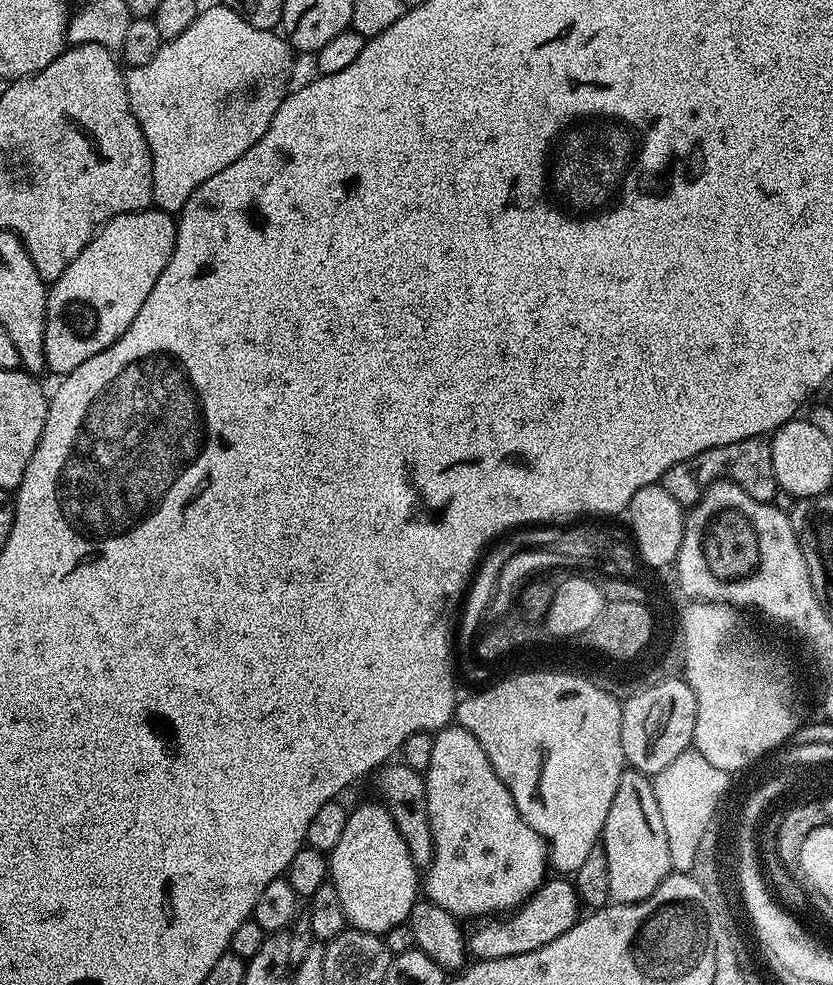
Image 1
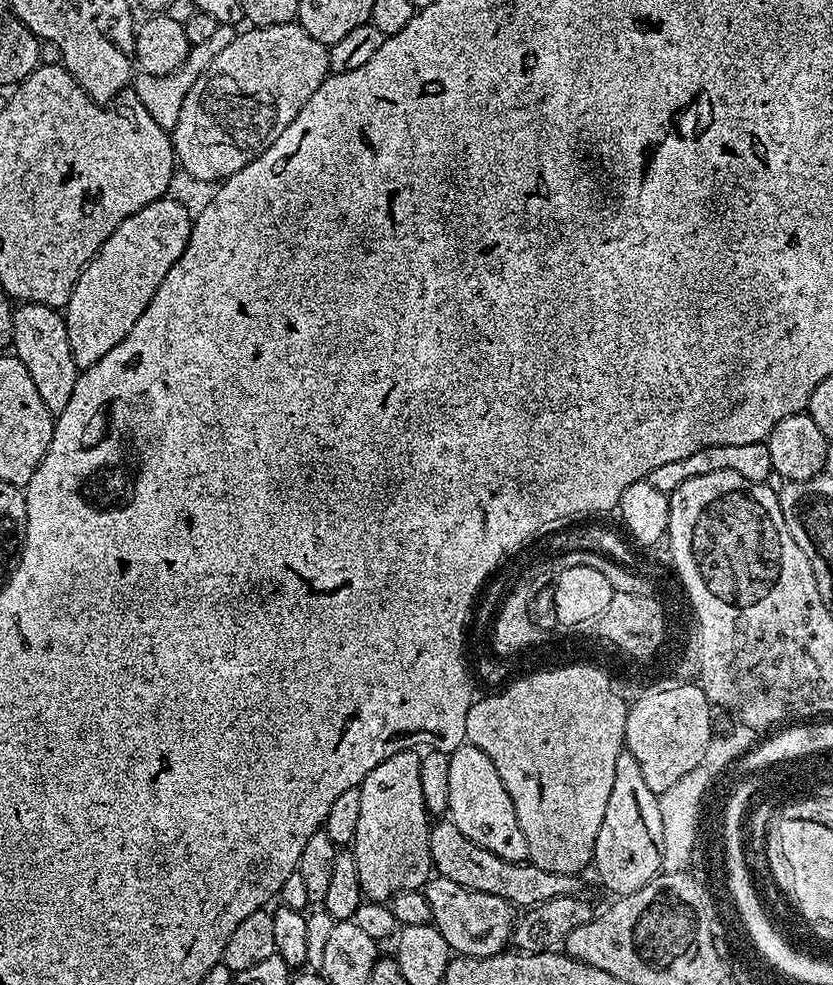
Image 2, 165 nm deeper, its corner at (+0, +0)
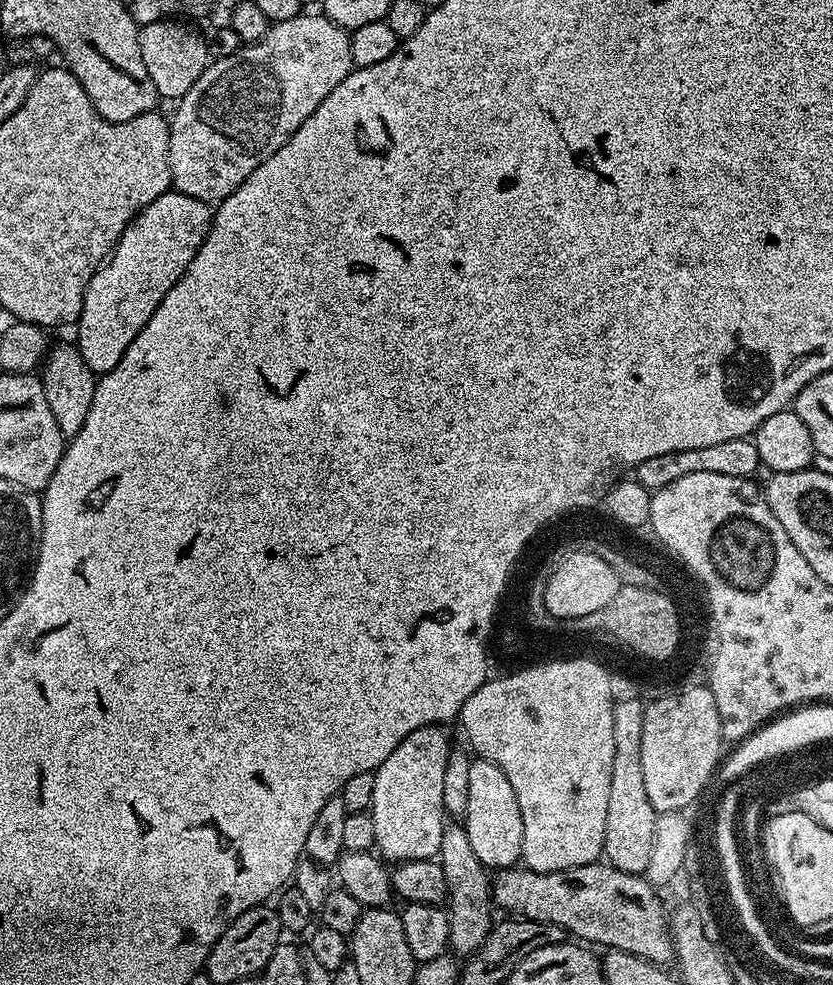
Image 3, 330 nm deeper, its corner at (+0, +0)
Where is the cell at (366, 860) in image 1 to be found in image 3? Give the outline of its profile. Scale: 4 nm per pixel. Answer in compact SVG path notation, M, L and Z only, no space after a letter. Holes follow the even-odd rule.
M428 724L414 730L395 748L374 771L374 802L370 815L374 822L375 851L385 861L403 862L405 860L430 860L439 857L442 846L442 834L446 817L444 817L444 783L450 780L448 773L448 736L443 727Z

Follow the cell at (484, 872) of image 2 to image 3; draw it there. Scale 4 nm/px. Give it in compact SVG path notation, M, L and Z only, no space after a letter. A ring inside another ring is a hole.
M597 862L595 864L587 864L586 866L574 866L570 870L558 870L557 872L529 872L527 868L523 866L513 866L497 871L494 876L494 883L492 886L492 898L497 909L505 908L505 913L511 914L516 918L523 918L525 920L548 920L551 924L556 924L558 927L567 930L569 933L572 932L581 941L587 942L589 945L601 944L604 950L615 950L618 952L629 952L635 956L641 956L644 960L650 960L654 964L661 966L667 965L667 960L671 961L674 956L674 949L672 947L672 938L669 932L670 920L666 915L664 916L664 910L666 911L665 905L662 903L661 897L656 897L657 889L653 885L649 884L647 879L643 875L635 876L629 872L623 872L618 870L613 864L607 862Z

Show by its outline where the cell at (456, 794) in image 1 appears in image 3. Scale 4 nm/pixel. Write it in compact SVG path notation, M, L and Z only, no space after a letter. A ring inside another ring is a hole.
M473 759L466 769L468 778L468 802L465 804L462 823L474 846L474 854L489 870L503 870L519 865L522 850L522 814L518 810L518 798L514 798L514 789L498 766L489 760Z

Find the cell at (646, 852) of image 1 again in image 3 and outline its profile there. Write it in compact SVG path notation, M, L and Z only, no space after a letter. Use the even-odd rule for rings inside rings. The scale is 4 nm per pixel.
M620 698L613 703L614 710L614 770L610 770L610 806L606 814L606 838L604 839L603 855L606 857L607 863L613 864L618 870L629 872L635 876L647 873L650 866L650 856L654 851L654 830L656 829L656 818L658 813L654 810L654 806L650 806L650 798L646 795L646 782L642 779L642 722L644 721L645 701L640 698Z

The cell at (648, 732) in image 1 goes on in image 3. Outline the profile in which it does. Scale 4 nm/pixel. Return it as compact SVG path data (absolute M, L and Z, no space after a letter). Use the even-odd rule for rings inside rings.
M706 686L690 688L670 693L666 696L657 695L653 700L653 704L649 703L645 707L644 721L642 722L642 779L646 782L646 795L650 798L650 806L654 806L654 810L658 814L661 812L682 812L684 806L699 801L705 795L706 789L704 790L704 787L707 786L708 779L713 779L714 773L721 763L722 753L720 754L720 744L722 745L722 737L720 734L718 706L714 706L714 694Z

